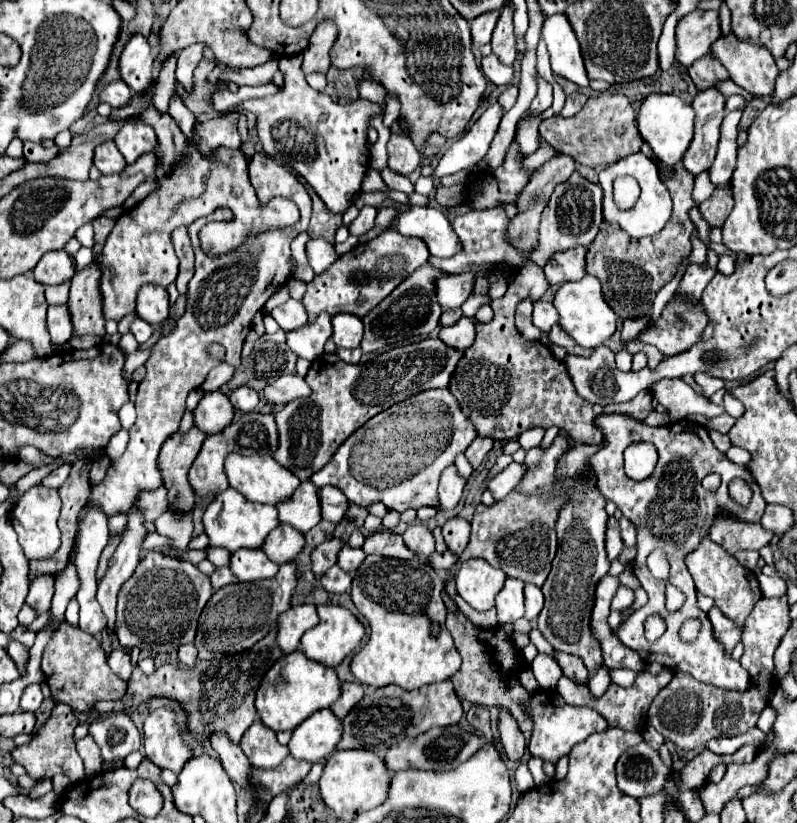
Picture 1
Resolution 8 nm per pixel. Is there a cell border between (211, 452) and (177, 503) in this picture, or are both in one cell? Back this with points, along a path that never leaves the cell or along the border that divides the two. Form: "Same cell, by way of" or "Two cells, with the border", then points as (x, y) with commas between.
Two cells, with the border (195, 498), (188, 481), (188, 471), (200, 452), (202, 443), (206, 440), (207, 435)

